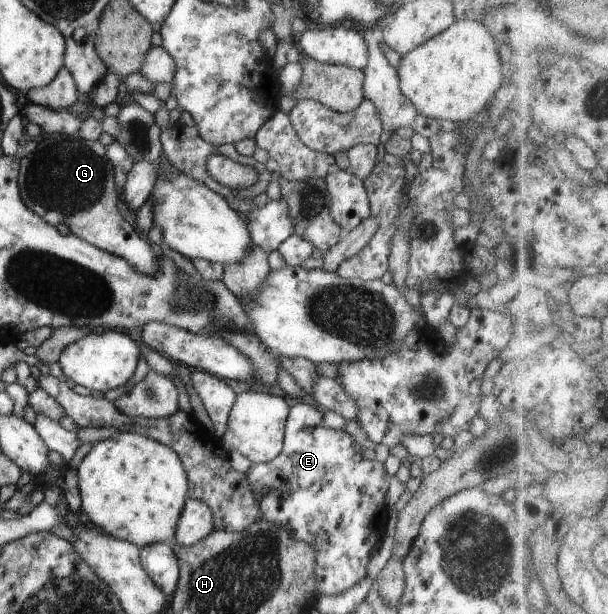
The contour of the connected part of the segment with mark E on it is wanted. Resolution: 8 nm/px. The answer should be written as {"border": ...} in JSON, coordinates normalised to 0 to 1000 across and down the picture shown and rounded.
{"border":[[[479,655],[461,739],[438,756],[413,756],[403,774],[418,798],[431,798],[424,814],[429,840],[467,858],[480,876],[520,893],[521,967],[546,971],[569,964],[602,941],[612,899],[637,871],[633,857],[641,827],[635,822],[635,801],[645,775],[635,769],[628,752],[599,746],[595,728],[576,707],[563,699],[536,697],[530,678],[531,673],[515,656]]]}

